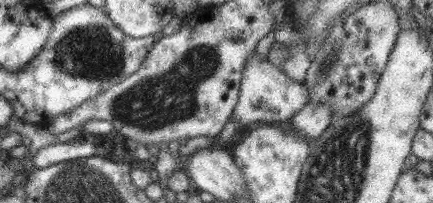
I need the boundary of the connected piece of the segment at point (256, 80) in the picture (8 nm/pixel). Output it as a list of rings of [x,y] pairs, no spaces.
[[[251,52],[241,75],[237,103],[228,121],[236,121],[241,126],[253,121],[285,121],[307,103],[308,93],[302,83],[287,78],[280,69],[271,66],[266,60],[261,61],[255,52]]]

